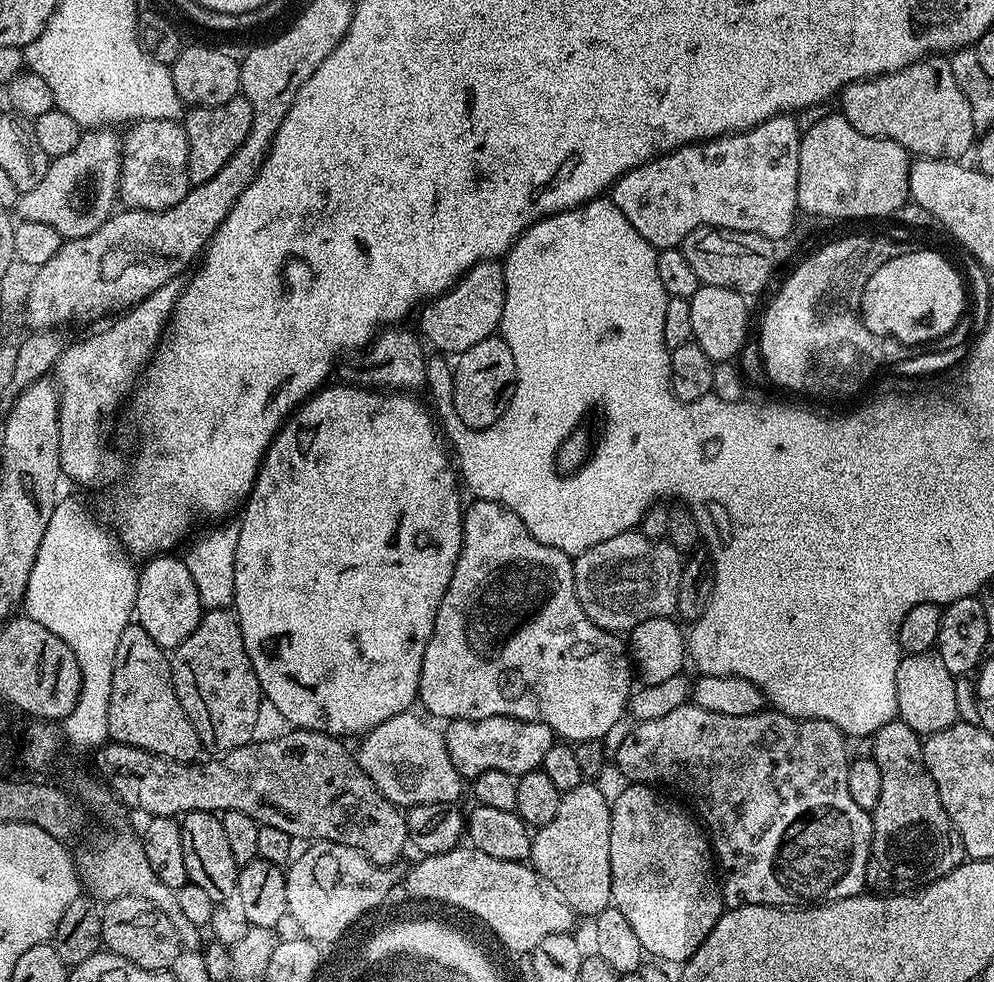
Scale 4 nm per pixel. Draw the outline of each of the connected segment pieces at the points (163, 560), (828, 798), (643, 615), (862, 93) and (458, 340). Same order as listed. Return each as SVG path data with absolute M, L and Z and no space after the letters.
M157 554L151 557L147 564L148 568L141 567L138 572L134 620L135 623L142 626L142 630L146 630L146 634L150 634L150 638L154 638L154 642L158 642L160 648L174 650L182 642L186 642L186 638L190 638L190 634L194 634L200 621L202 609L198 589L194 586L194 578L190 578L190 570L184 565L184 561L179 555Z
M689 702L666 718L641 720L635 727L616 752L614 748L614 764L620 767L625 781L649 786L669 784L692 799L691 807L710 837L722 873L722 895L728 908L747 904L815 906L865 891L868 860L870 864L873 859L872 818L850 798L850 786L846 786L850 744L838 726L821 720L799 720L775 710L741 716L714 714Z
M639 530L614 534L614 538L606 538L606 542L598 542L598 546L575 557L572 569L578 602L582 602L586 618L590 618L590 622L602 626L608 632L628 634L646 619L671 617L676 612L682 553L668 543L667 539L651 540Z
M944 54L925 56L897 72L874 76L845 86L839 93L839 115L867 136L893 140L916 158L959 161L973 151L978 133L974 114L962 86L950 70L950 59Z
M483 260L478 262L470 271L465 272L447 292L443 292L434 300L427 301L419 309L420 328L418 327L418 332L429 345L432 343L438 351L459 354L470 350L470 346L482 342L499 329L502 310L505 306L506 278L504 277L503 263L500 260Z

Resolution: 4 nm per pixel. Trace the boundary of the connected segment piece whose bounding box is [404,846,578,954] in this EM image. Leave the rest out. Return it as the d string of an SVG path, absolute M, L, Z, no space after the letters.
M457 846L437 856L420 858L409 870L404 884L409 894L420 900L437 900L477 916L511 953L530 954L542 938L572 932L578 921L577 913L551 884L540 879L535 868L519 860L490 858L490 854L482 854L482 850L471 846Z

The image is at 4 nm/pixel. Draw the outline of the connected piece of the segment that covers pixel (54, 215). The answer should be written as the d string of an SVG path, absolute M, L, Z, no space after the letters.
M111 127L88 130L81 135L78 146L70 154L62 154L55 157L49 163L46 170L46 178L34 186L34 190L23 193L20 199L20 220L30 222L46 222L46 226L54 226L58 234L64 240L82 238L86 234L94 234L98 226L102 226L113 215L118 204L120 191L120 162L122 159L122 140L119 135L115 136Z

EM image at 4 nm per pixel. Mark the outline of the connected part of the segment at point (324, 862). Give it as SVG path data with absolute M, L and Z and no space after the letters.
M317 840L315 842L309 843L307 845L308 848L305 850L304 853L297 855L295 859L291 861L287 865L286 868L286 902L288 903L288 916L290 917L290 920L293 920L294 923L296 923L296 928L301 937L305 940L315 940L317 942L327 942L330 940L338 940L341 939L349 931L348 928L351 926L352 923L355 922L356 919L359 918L359 916L364 916L367 914L368 911L371 910L371 908L376 908L379 906L380 903L383 902L384 899L388 896L388 891L391 890L392 884L390 881L388 881L388 876L383 867L379 864L375 864L374 862L370 862L370 858L366 858L366 854L362 854L358 850L354 850L350 846L342 846L338 842L330 842L329 840Z

